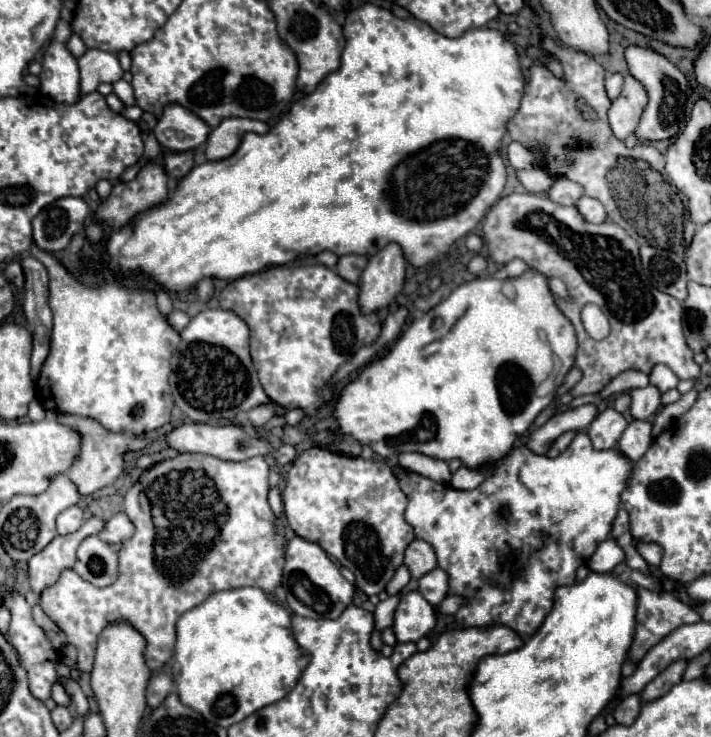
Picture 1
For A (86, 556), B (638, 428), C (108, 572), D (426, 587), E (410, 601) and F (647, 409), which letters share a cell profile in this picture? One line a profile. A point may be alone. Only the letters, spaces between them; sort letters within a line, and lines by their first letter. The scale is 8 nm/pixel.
A C
B
D
E
F

